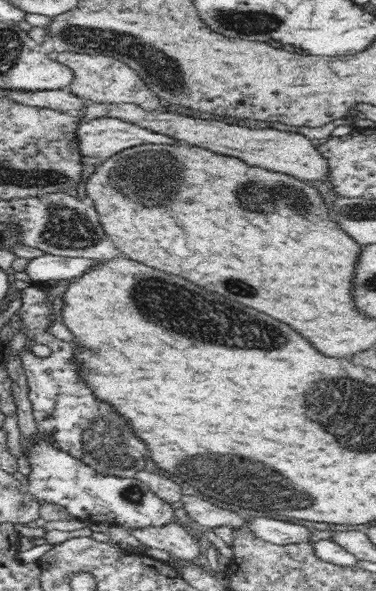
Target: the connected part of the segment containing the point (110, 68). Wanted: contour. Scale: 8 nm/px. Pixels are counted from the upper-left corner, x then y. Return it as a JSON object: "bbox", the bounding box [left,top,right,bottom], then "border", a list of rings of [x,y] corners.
{"bbox":[48,51,160,111],"border":[[[48,51],[49,56],[74,70],[75,78],[69,87],[76,96],[94,101],[94,103],[135,103],[146,111],[158,109],[160,99],[152,93],[146,81],[127,63],[108,56],[91,56],[86,54],[56,53]]]}

